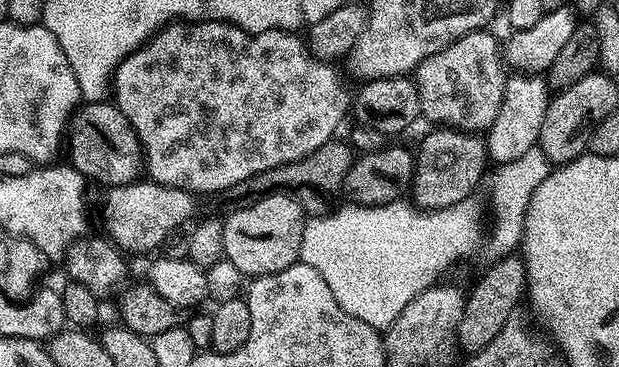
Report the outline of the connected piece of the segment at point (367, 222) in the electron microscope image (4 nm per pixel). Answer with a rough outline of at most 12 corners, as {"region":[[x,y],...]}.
{"region":[[477,209],[306,220],[300,264],[379,331],[476,247]]}

